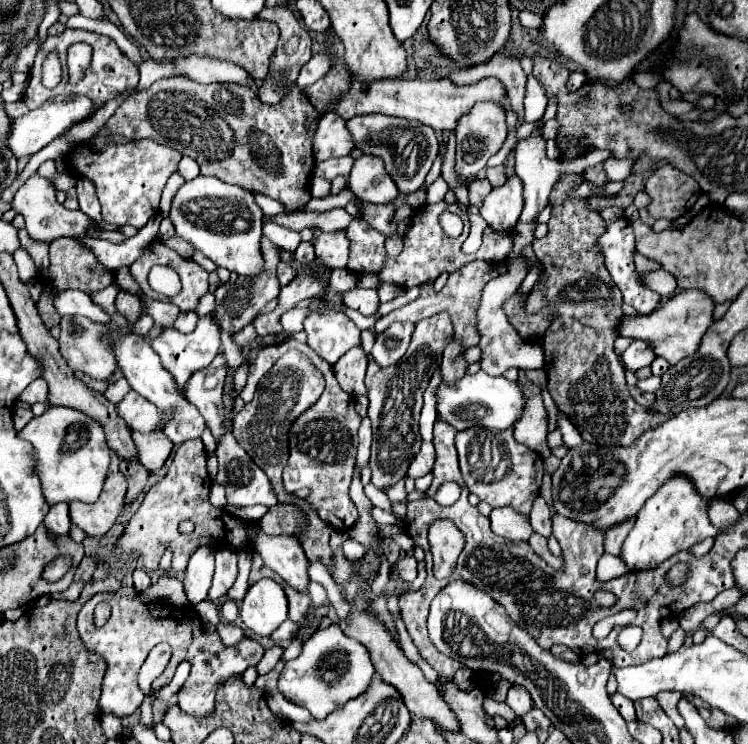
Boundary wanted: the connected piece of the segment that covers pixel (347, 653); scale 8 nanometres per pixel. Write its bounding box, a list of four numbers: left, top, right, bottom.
[278,625,376,719]

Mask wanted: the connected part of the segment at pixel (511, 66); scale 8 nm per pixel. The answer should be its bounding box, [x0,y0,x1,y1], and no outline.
[446,47,526,119]

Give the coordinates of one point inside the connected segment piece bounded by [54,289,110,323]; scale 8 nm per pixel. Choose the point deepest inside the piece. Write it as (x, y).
(69, 302)

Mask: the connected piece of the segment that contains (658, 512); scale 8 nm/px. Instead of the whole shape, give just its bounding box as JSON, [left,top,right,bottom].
[620,477,724,571]

